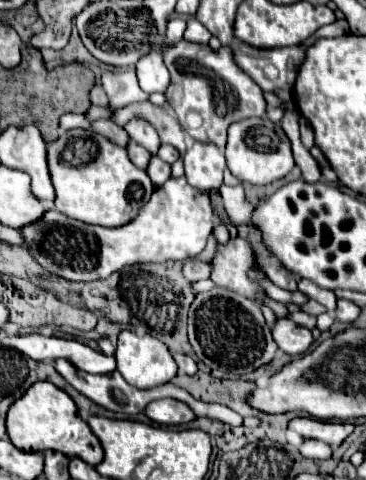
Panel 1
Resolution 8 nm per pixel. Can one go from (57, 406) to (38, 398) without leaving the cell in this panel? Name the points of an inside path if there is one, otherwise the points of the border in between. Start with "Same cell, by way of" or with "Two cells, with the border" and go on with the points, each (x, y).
Same cell, by way of (49, 399)

